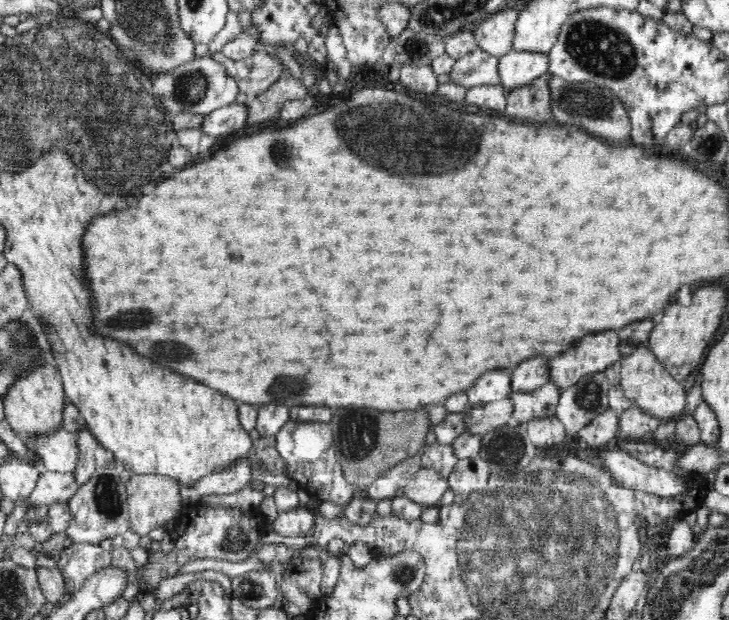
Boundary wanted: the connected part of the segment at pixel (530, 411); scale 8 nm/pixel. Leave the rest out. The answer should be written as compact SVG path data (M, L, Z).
M550 381L532 393L511 392L509 400L514 411L512 421L528 424L534 419L550 418L556 415L561 390Z

